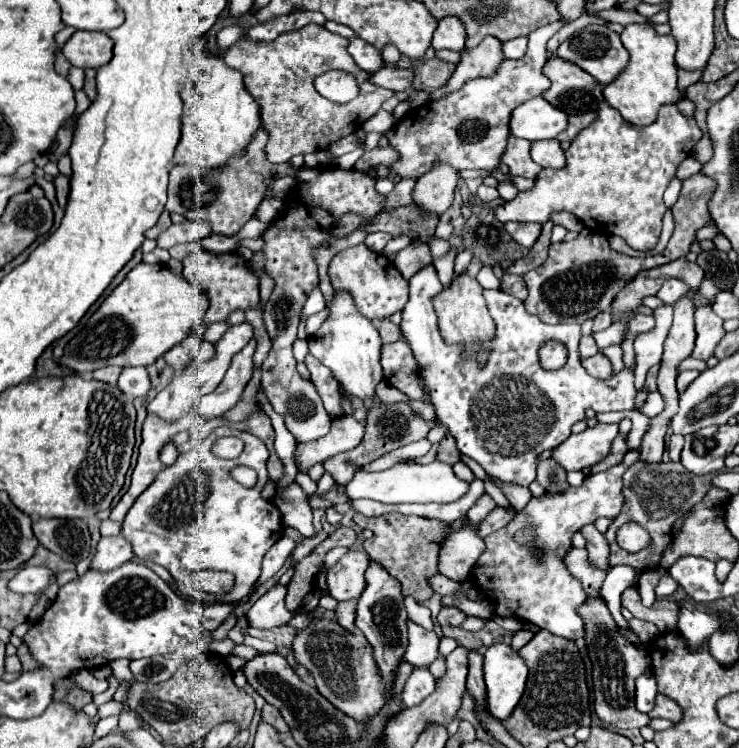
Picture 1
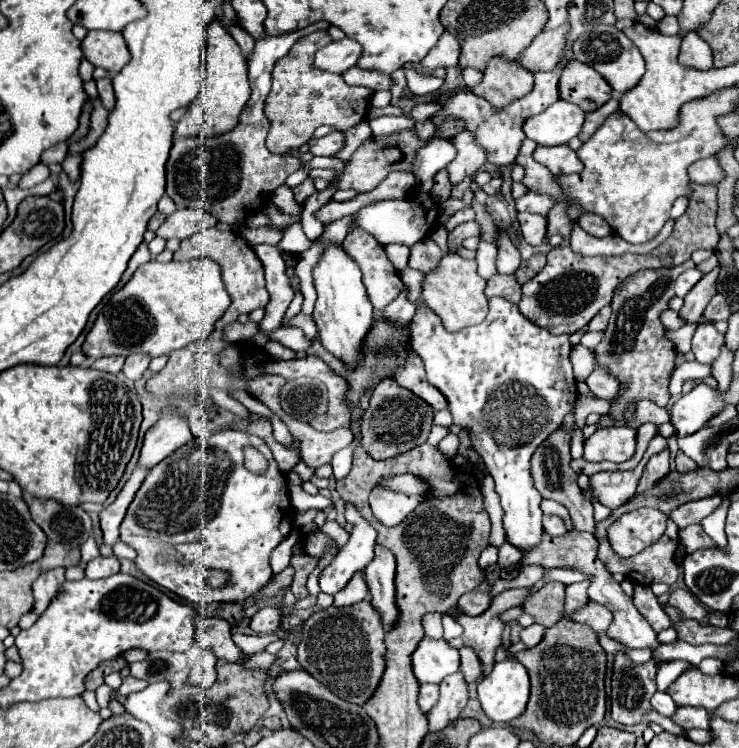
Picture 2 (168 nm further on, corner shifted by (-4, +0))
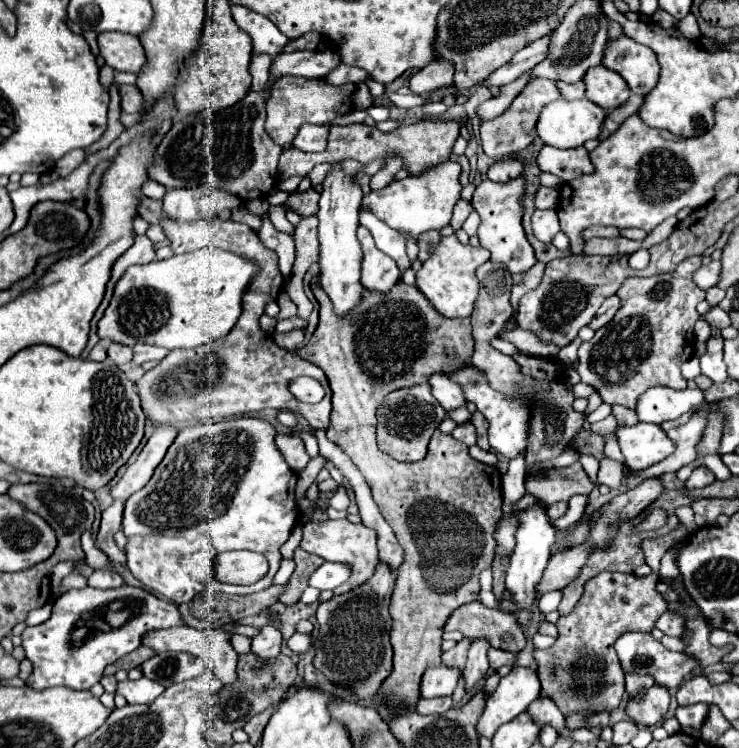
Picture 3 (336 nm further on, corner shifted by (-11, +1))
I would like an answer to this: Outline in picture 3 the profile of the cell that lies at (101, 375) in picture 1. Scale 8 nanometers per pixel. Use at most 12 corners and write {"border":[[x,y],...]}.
{"border":[[110,343],[108,359],[114,365],[132,361],[132,347]]}

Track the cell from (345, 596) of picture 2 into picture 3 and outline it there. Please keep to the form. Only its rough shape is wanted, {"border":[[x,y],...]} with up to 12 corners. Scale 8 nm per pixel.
{"border":[[348,519],[310,521],[300,547],[344,559],[352,575],[332,593],[368,581],[378,563],[376,531]]}

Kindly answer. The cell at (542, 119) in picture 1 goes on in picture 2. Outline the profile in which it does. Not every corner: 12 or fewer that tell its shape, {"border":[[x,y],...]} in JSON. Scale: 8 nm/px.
{"border":[[557,100],[525,120],[525,136],[543,146],[567,144],[585,112]]}

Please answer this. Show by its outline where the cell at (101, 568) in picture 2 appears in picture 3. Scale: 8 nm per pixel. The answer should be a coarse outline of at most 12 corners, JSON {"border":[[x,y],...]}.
{"border":[[94,571],[88,585],[96,589],[116,589],[124,581],[112,571]]}

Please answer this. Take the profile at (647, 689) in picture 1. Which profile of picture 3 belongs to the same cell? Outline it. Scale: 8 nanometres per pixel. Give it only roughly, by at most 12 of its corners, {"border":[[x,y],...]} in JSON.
{"border":[[710,705],[678,707],[676,719],[682,729],[700,729]]}

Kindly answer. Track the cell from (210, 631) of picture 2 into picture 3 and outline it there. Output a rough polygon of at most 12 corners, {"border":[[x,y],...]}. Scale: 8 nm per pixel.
{"border":[[186,625],[150,631],[154,651],[208,653],[222,685],[236,681],[230,633]]}

